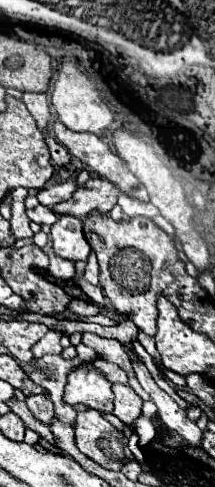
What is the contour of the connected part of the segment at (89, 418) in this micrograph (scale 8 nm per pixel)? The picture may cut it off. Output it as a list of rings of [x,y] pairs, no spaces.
[[[97,410],[77,414],[75,442],[87,458],[107,470],[121,470],[121,466],[133,458],[123,432],[109,424]]]

